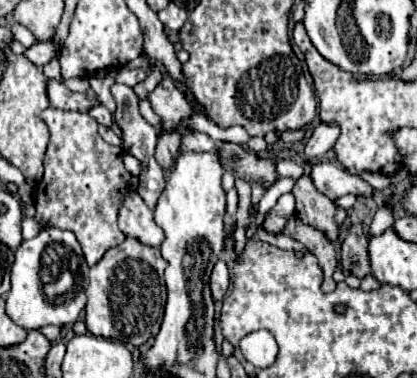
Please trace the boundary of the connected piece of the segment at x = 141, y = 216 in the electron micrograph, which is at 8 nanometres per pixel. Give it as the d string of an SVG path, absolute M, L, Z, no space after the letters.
M129 192L119 210L119 228L125 236L137 238L145 246L159 248L165 234L153 220L153 210L137 192Z

